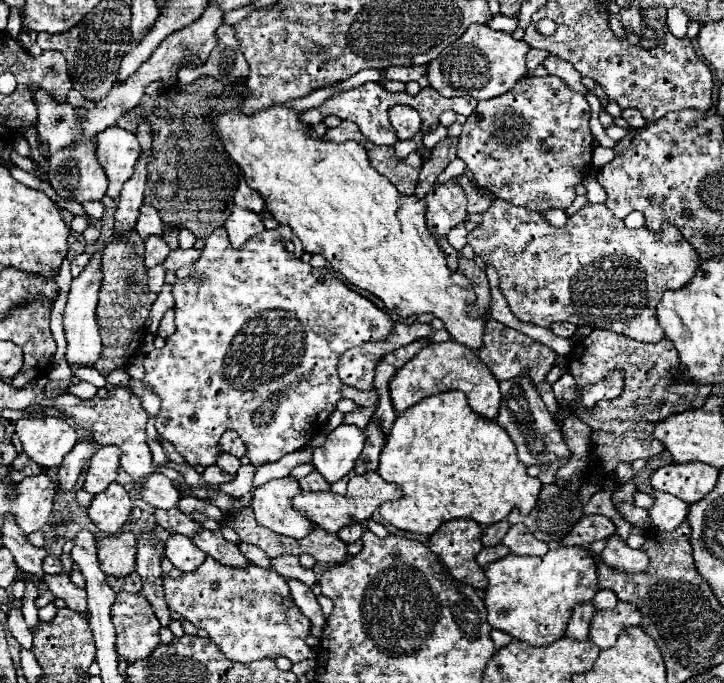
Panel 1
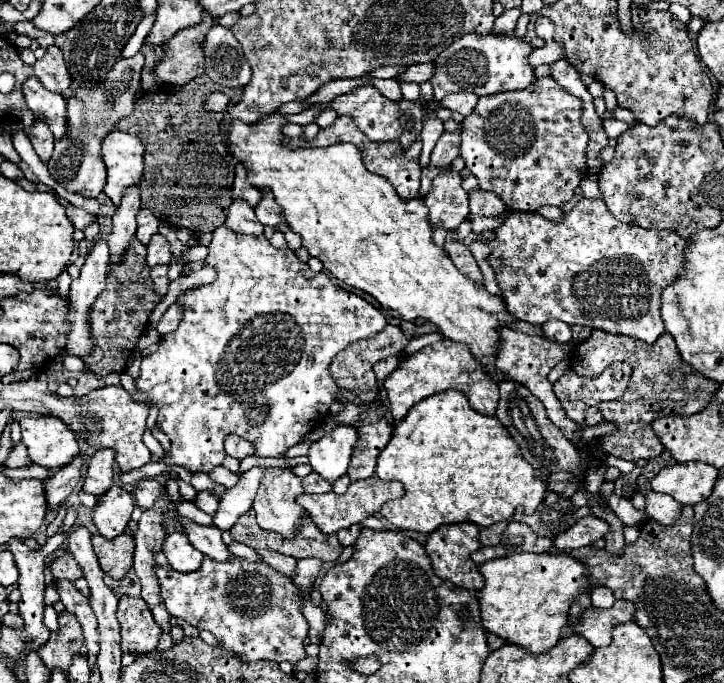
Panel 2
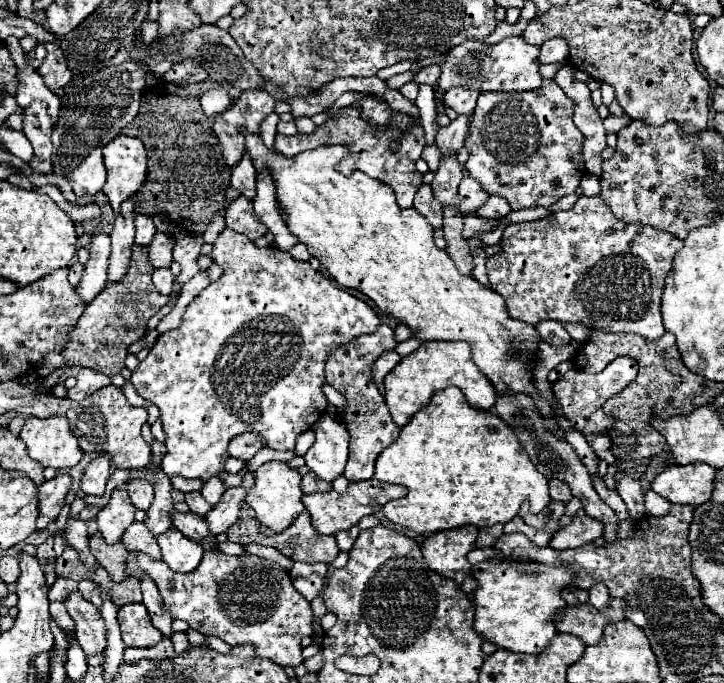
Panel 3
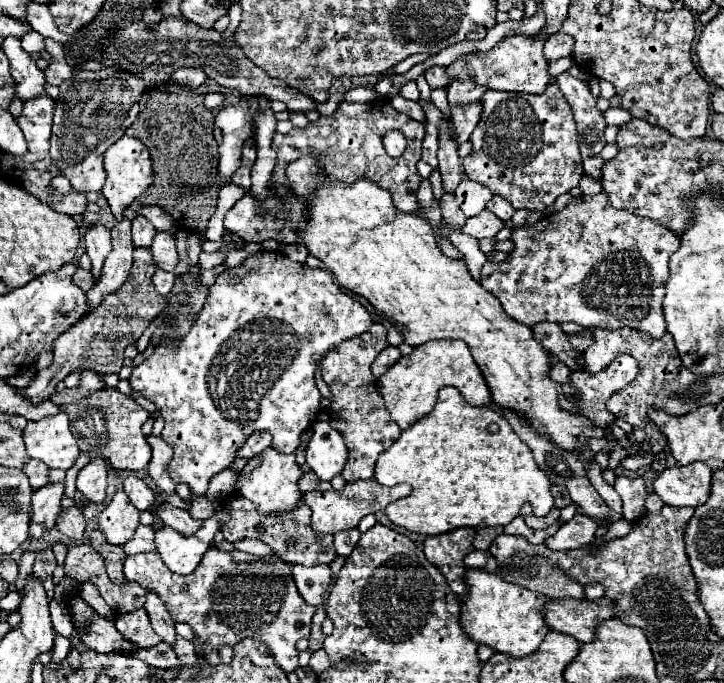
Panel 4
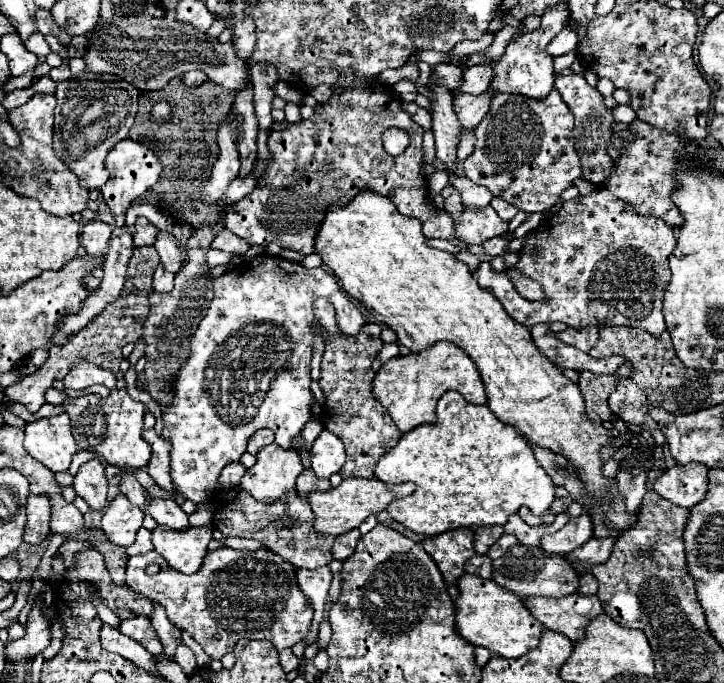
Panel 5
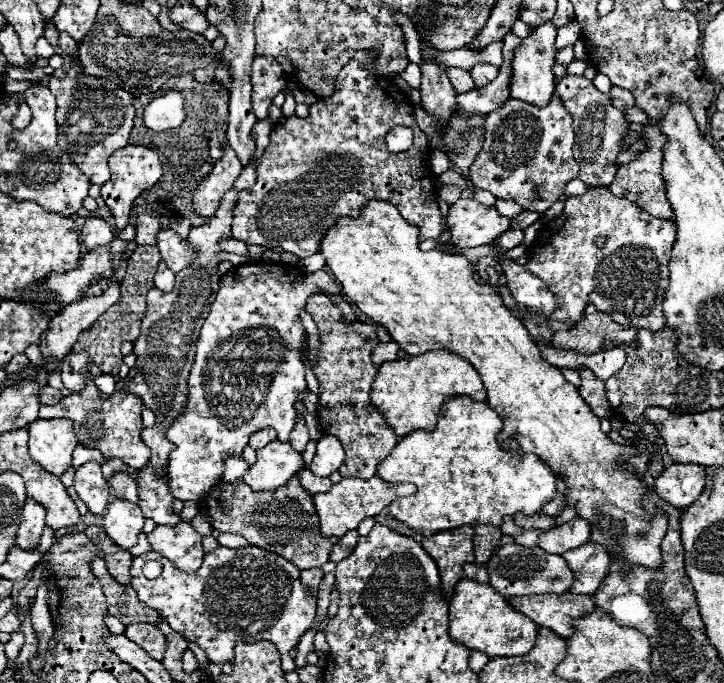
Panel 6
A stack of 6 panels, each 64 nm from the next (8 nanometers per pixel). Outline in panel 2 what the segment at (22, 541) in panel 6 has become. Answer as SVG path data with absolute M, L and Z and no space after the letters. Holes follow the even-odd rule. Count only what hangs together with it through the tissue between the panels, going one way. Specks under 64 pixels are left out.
M80 454L78 458L74 458L72 464L68 464L66 468L60 468L52 478L46 480L46 506L48 506L48 512L56 510L68 498L68 494L74 490L78 478L80 478L80 466L82 466L84 458L86 456Z

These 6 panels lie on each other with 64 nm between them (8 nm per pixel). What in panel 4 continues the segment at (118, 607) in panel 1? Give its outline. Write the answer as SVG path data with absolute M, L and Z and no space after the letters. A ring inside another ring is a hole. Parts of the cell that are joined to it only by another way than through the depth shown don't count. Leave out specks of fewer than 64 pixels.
M144 608L134 610L130 614L118 616L118 632L140 648L152 648L160 642L160 636L152 630L150 618Z

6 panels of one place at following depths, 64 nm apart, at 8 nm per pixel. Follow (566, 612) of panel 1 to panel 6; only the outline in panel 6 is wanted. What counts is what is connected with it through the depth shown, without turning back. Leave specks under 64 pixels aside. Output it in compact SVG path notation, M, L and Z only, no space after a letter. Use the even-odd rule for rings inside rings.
M460 580L450 600L450 638L464 644L468 650L478 650L490 658L498 656L522 656L534 648L536 624L524 614L516 612L510 602L500 596L490 584L478 584L474 580Z

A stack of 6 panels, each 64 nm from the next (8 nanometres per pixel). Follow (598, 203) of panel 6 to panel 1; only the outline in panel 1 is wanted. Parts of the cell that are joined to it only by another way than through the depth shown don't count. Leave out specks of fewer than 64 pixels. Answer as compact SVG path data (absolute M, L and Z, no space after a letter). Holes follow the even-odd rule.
M494 200L492 206L486 210L486 214L482 216L482 224L472 230L468 234L468 244L474 248L474 254L480 256L486 264L494 266L500 274L500 290L502 294L506 296L508 304L510 304L510 312L520 318L522 322L528 322L528 324L534 324L534 326L544 326L544 328L550 328L552 322L570 322L570 324L576 324L576 326L590 326L590 328L606 328L606 330L612 330L612 332L618 332L618 334L624 334L628 338L634 338L638 342L660 342L664 338L664 332L657 321L656 306L662 298L662 294L668 290L668 288L682 288L686 286L692 276L696 274L696 268L698 268L698 256L696 256L696 250L684 240L684 236L680 234L680 230L676 226L670 226L670 224L662 224L660 232L650 232L648 228L638 228L638 230L628 230L624 226L624 222L620 218L616 218L604 204L592 204L588 202L584 208L580 208L576 214L568 216L568 222L564 228L556 228L552 226L550 222L544 220L542 214L538 212L530 212L528 208L518 208L518 206L512 206L504 200Z

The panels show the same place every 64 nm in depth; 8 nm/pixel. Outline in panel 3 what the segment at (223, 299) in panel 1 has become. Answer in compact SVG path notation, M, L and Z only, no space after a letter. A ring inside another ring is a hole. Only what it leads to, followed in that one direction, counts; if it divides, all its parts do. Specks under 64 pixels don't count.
M226 228L218 236L218 240L214 242L212 258L214 258L216 264L220 264L224 268L224 274L220 276L220 280L212 282L206 290L202 290L192 300L192 304L184 312L180 328L160 334L160 338L156 340L156 346L138 364L138 368L132 372L132 378L130 378L136 392L142 398L150 400L160 410L160 420L162 420L162 426L164 426L164 432L166 432L166 442L164 444L168 448L168 454L162 460L162 470L164 470L164 474L168 478L182 476L182 478L200 478L202 482L206 482L210 476L224 470L224 462L230 456L228 454L230 440L234 440L236 436L240 436L244 432L256 432L256 434L264 436L266 438L266 448L294 450L298 434L310 430L314 426L314 422L316 422L316 420L308 420L308 416L310 414L322 414L326 410L326 406L328 406L328 400L322 394L322 382L324 382L324 364L326 364L330 352L344 346L344 344L348 344L350 340L354 340L354 338L358 338L362 334L374 332L380 326L380 318L374 314L374 310L366 302L362 302L360 298L348 294L344 288L334 284L334 280L330 280L322 272L314 270L310 266L310 262L294 260L288 252L282 252L278 248L268 248L268 246L266 248L256 248L252 240L246 240L246 236L242 236L242 234L238 234L238 232L230 230L230 228Z

